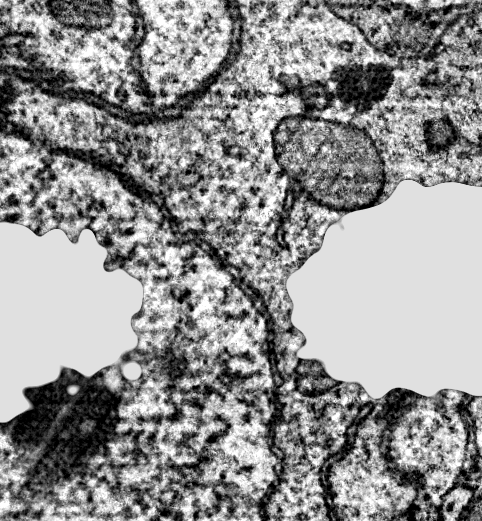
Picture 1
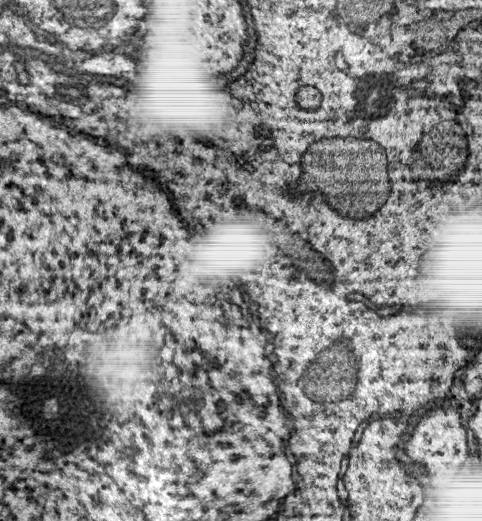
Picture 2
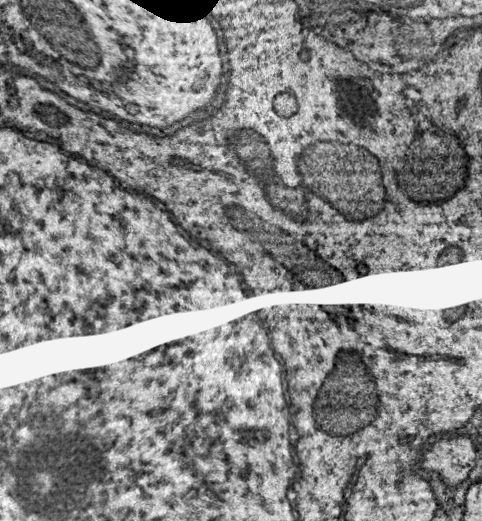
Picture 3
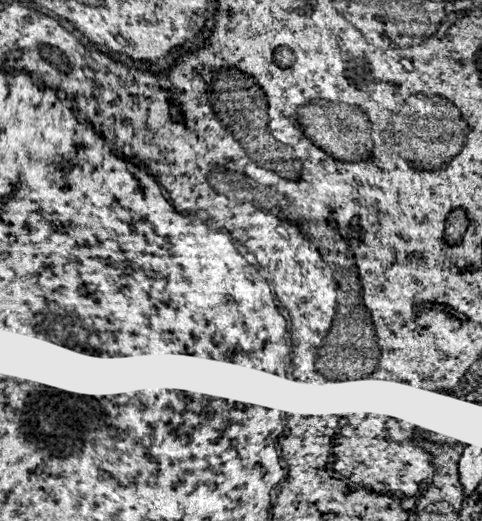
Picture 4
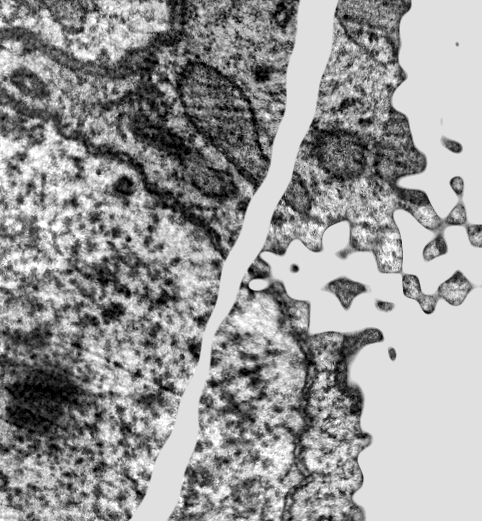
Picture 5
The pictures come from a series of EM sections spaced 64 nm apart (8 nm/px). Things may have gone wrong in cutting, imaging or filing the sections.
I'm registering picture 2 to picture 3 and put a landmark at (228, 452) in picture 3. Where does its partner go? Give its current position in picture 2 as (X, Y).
(213, 413)

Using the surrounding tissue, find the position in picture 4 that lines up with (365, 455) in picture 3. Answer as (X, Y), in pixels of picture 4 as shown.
(351, 422)

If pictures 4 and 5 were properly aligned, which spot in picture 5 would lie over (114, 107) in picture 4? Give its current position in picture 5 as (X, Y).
(95, 119)

